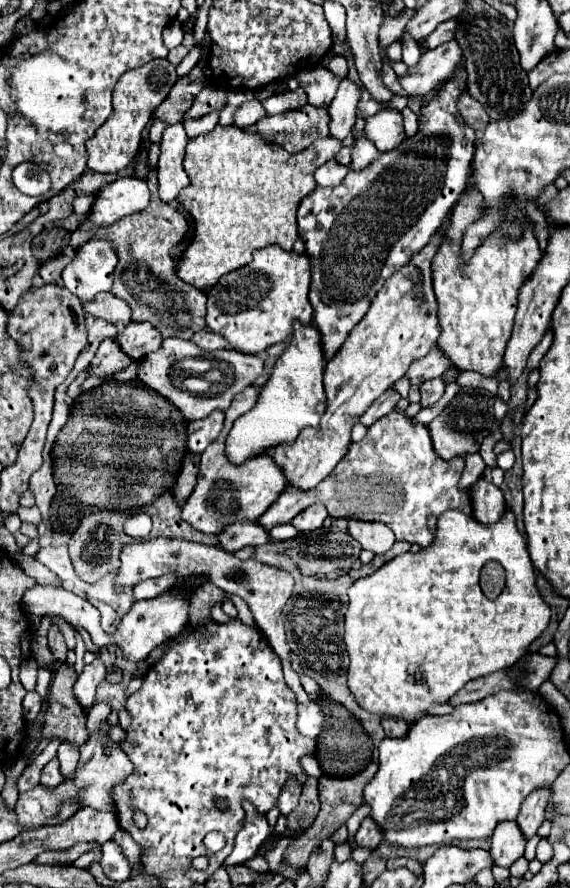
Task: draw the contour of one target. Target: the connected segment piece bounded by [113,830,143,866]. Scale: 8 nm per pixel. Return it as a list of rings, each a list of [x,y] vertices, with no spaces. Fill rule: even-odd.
[[[117,830],[117,834],[115,834],[113,840],[121,844],[121,848],[123,848],[125,856],[129,858],[131,866],[135,866],[135,864],[141,862],[141,854],[143,854],[143,852],[141,852],[141,846],[131,838],[131,834],[127,834],[125,830]]]

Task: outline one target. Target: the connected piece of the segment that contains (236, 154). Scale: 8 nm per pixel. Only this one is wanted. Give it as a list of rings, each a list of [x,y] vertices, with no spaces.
[[[217,124],[215,130],[193,138],[187,144],[185,154],[185,170],[191,178],[191,186],[179,194],[179,202],[183,202],[185,210],[195,220],[195,238],[193,244],[189,244],[189,248],[185,250],[181,264],[177,266],[177,276],[199,290],[207,290],[223,274],[249,264],[253,250],[263,248],[265,244],[277,244],[289,252],[295,240],[299,238],[297,208],[301,200],[317,188],[313,174],[321,164],[333,160],[341,148],[343,148],[341,140],[325,138],[313,142],[309,148],[297,154],[289,154],[275,142],[265,142],[265,138],[261,138],[261,134],[257,132],[247,134],[237,126],[221,124]]]

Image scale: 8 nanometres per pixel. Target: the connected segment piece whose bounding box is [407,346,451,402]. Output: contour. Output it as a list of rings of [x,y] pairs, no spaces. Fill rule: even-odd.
[[[433,346],[433,350],[425,356],[419,358],[417,362],[413,362],[413,366],[409,368],[407,376],[411,378],[411,394],[409,400],[411,402],[419,402],[419,392],[417,392],[417,380],[429,380],[429,378],[439,378],[443,376],[443,372],[451,366],[449,358],[445,358],[445,354],[441,354],[439,346]]]

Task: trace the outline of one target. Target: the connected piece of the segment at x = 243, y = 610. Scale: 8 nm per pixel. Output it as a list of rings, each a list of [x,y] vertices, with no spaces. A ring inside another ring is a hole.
[[[231,596],[231,602],[237,606],[237,610],[239,610],[239,620],[243,620],[247,626],[251,626],[251,628],[257,628],[257,624],[255,624],[255,618],[253,618],[253,614],[251,614],[251,610],[249,610],[249,606],[239,598],[239,596]]]

